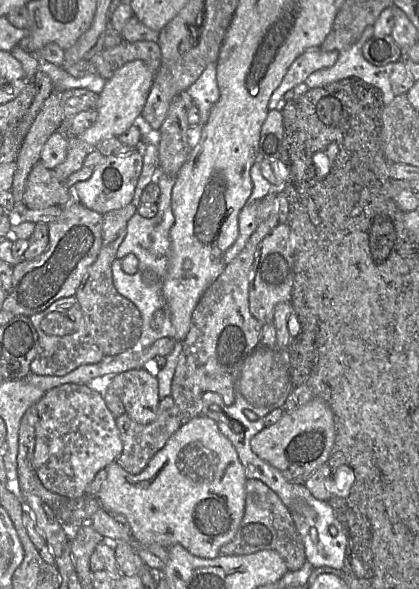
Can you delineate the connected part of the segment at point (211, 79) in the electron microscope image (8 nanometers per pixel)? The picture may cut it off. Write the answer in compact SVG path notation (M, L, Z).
M216 63L209 64L193 85L186 90L199 110L201 127L208 121L210 111L220 97L216 74Z

